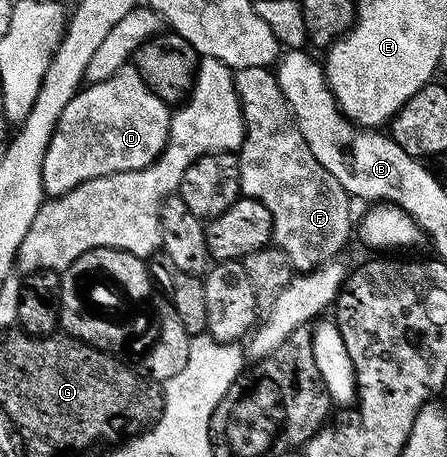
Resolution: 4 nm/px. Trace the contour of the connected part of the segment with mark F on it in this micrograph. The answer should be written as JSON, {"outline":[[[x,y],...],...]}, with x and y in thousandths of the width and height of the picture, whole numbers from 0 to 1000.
{"outline":[[[548,147],[523,153],[523,162],[544,232],[544,322],[532,328],[541,429],[575,435],[602,453],[606,516],[613,534],[644,560],[653,591],[716,589],[732,573],[752,569],[758,551],[774,540],[776,525],[790,519],[787,433],[772,409],[763,409],[763,400],[754,400],[754,392],[745,392],[745,383],[736,383],[736,374],[727,374],[727,365],[700,348],[700,330],[691,330],[673,295],[669,271],[660,267],[660,254],[651,249],[642,219],[615,177],[613,158],[600,147]]]}

